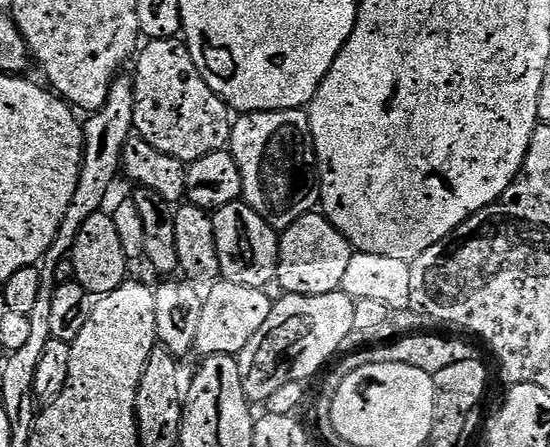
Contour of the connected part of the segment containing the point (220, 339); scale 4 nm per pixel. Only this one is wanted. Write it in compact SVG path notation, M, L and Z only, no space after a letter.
M220 279L218 282L212 283L210 285L211 293L206 293L203 309L201 310L201 322L199 322L197 329L196 342L194 346L194 351L196 353L200 352L200 357L207 357L211 355L229 355L234 357L236 354L243 351L244 346L247 345L249 341L253 338L253 334L257 334L257 330L261 330L261 326L265 326L265 318L269 318L269 314L271 313L271 305L273 303L272 297L267 297L268 294L264 289L254 288L253 286L241 286L237 282L229 282L228 280Z

